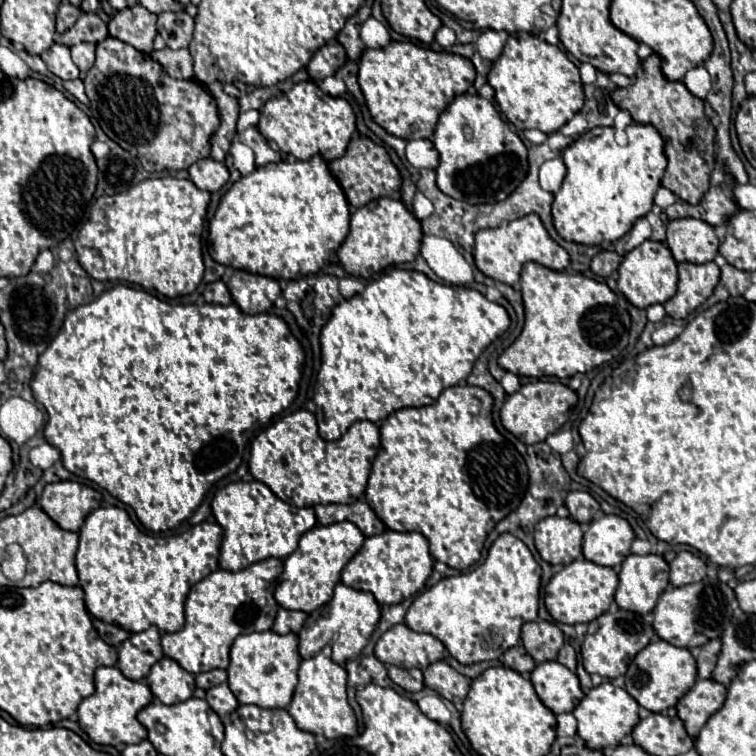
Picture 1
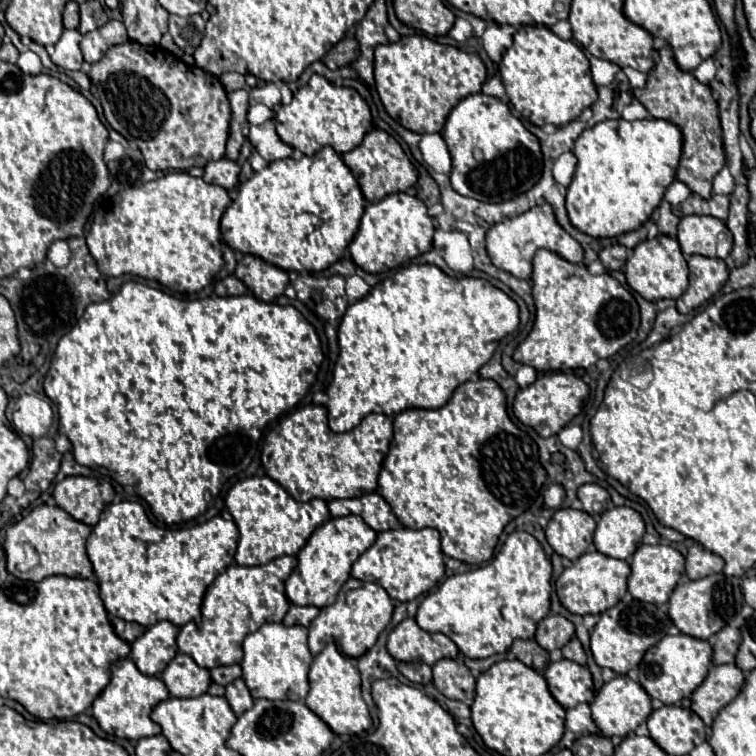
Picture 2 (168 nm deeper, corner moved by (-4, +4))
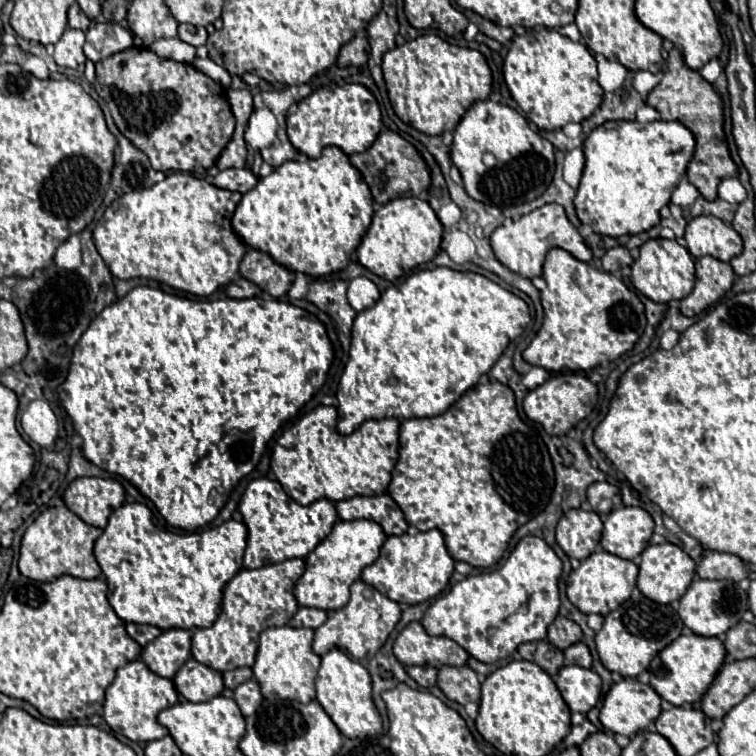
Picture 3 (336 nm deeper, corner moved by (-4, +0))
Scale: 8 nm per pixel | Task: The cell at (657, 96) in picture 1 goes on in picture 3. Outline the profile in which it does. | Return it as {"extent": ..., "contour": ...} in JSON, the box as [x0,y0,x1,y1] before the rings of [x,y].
{"extent":[646,47,738,201],"contour":[[[676,47],[668,53],[666,63],[668,63],[666,73],[662,75],[660,83],[648,93],[646,103],[660,113],[662,121],[678,121],[694,133],[696,149],[694,149],[694,159],[688,163],[686,179],[700,191],[700,195],[704,199],[714,201],[718,183],[722,179],[738,173],[738,169],[728,153],[728,145],[726,145],[726,137],[724,137],[722,99],[714,91],[714,87],[710,83],[706,83],[706,79],[702,79],[702,75],[698,71],[686,67],[682,53]]]}

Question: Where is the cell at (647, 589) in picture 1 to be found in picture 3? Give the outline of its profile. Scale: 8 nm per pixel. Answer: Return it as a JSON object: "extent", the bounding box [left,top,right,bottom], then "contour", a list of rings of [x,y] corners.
{"extent":[638,543,696,603],"contour":[[[662,543],[662,545],[648,545],[640,555],[640,573],[638,573],[638,589],[648,599],[654,599],[656,603],[674,603],[684,593],[686,587],[696,577],[696,563],[674,543]]]}

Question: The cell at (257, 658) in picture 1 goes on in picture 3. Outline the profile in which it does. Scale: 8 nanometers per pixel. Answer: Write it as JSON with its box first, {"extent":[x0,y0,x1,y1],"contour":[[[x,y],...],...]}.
{"extent":[252,627,320,703],"contour":[[[268,627],[260,633],[256,661],[252,665],[254,679],[260,683],[260,691],[264,699],[294,699],[300,703],[310,703],[316,695],[314,677],[320,667],[320,657],[312,651],[314,631],[300,627]]]}

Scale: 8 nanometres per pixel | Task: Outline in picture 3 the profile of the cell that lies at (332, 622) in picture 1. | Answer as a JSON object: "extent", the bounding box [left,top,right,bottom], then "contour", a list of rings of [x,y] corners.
{"extent":[312,581,400,661],"contour":[[[356,581],[350,587],[348,605],[342,609],[330,611],[326,623],[314,631],[312,649],[316,655],[324,655],[328,649],[338,647],[338,649],[346,651],[348,655],[352,655],[352,659],[366,661],[378,653],[378,649],[384,645],[388,635],[396,627],[398,619],[400,619],[400,607],[392,599],[388,599],[386,595],[382,595],[380,591],[370,587],[368,583]]]}

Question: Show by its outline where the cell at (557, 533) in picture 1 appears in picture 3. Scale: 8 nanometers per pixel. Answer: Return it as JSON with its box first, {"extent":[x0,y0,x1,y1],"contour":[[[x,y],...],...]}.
{"extent":[556,509,602,559],"contour":[[[570,509],[556,525],[556,543],[568,557],[586,559],[600,543],[602,521],[594,511]]]}

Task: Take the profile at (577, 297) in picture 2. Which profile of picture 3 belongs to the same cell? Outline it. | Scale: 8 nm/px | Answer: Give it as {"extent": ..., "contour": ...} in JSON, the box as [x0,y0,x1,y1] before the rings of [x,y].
{"extent":[522,249,646,373],"contour":[[[550,249],[544,261],[542,279],[546,281],[546,289],[540,293],[544,307],[544,321],[532,343],[522,353],[524,361],[528,361],[530,365],[542,367],[550,373],[590,371],[602,361],[612,361],[622,353],[630,351],[638,341],[638,337],[644,333],[646,327],[644,305],[638,299],[638,295],[622,283],[620,277],[606,271],[598,271],[592,265],[574,259],[564,249]]]}

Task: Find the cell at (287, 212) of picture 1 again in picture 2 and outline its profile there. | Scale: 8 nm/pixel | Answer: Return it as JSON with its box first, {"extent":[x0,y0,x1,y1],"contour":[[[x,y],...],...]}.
{"extent":[220,147,366,273],"contour":[[[324,147],[312,157],[302,159],[278,159],[268,163],[266,169],[254,173],[246,183],[240,185],[238,197],[224,211],[220,221],[222,239],[242,253],[252,253],[284,271],[310,271],[320,273],[336,263],[344,249],[350,245],[354,233],[358,231],[366,199],[354,179],[352,171],[342,163],[342,157],[332,149]]]}

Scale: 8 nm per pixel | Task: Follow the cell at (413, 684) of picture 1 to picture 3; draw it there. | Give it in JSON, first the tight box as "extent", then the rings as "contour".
{"extent":[406,667,436,688],"contour":[[[406,667],[408,675],[422,688],[431,688],[436,685],[436,669],[432,667]]]}

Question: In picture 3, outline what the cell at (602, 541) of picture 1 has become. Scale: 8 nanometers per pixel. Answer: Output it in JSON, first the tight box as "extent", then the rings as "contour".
{"extent":[600,507,654,559],"contour":[[[620,507],[604,521],[600,545],[622,559],[636,559],[646,549],[652,529],[654,521],[642,507]]]}

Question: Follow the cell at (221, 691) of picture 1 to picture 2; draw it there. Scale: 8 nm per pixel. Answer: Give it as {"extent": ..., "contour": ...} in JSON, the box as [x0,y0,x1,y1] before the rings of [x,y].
{"extent":[226,679,254,715],"contour":[[[236,679],[230,685],[226,685],[226,699],[236,715],[242,715],[242,711],[248,711],[254,705],[254,699],[252,699],[244,679]]]}

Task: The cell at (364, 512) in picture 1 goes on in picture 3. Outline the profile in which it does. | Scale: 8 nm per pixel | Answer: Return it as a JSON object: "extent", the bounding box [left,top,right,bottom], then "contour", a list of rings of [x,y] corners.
{"extent":[336,493,408,535],"contour":[[[388,493],[378,497],[352,497],[336,503],[338,517],[346,521],[346,503],[350,503],[350,513],[354,519],[370,519],[382,525],[386,535],[402,535],[408,531],[408,523],[400,507],[392,501]]]}

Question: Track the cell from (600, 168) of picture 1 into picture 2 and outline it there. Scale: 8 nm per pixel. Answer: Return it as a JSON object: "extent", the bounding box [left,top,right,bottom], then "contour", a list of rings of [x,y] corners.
{"extent":[566,119,682,237],"contour":[[[610,119],[602,121],[590,129],[584,129],[574,145],[574,155],[578,159],[574,179],[568,187],[566,209],[574,227],[590,237],[616,237],[642,227],[660,205],[666,187],[676,177],[676,167],[682,153],[682,133],[672,121],[664,119]]]}

